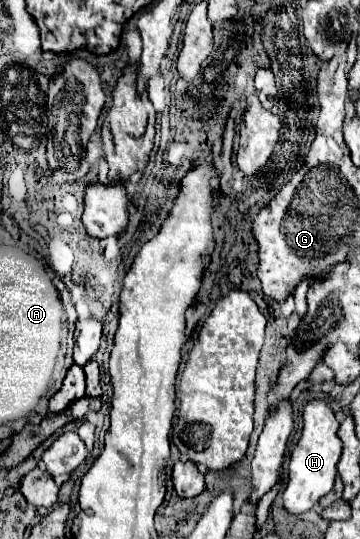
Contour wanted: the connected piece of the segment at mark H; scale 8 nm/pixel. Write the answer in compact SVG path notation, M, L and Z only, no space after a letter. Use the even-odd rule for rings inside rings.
M310 401L304 407L304 433L300 435L300 441L296 443L296 447L290 453L290 463L288 463L288 483L284 489L284 509L290 515L304 515L306 511L310 511L320 497L324 497L336 479L336 463L338 457L342 453L342 441L338 441L338 421L330 409L328 403L324 401Z

